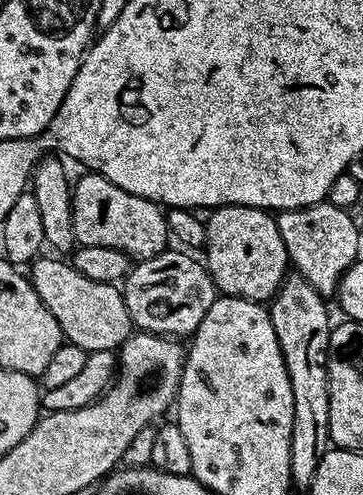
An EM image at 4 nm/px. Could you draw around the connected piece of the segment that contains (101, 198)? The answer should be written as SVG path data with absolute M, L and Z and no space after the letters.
M84 173L80 180L75 180L72 216L79 246L106 245L106 249L126 253L132 261L154 257L166 250L170 243L168 217L161 204L134 193L126 193L126 189L118 189L118 185L95 173Z

